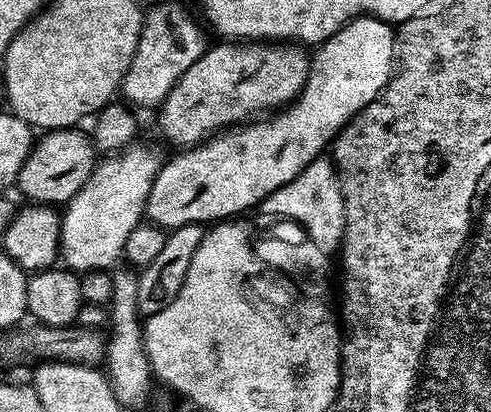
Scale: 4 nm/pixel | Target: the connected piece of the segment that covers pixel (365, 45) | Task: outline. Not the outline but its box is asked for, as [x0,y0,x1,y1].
[145,16,396,230]

